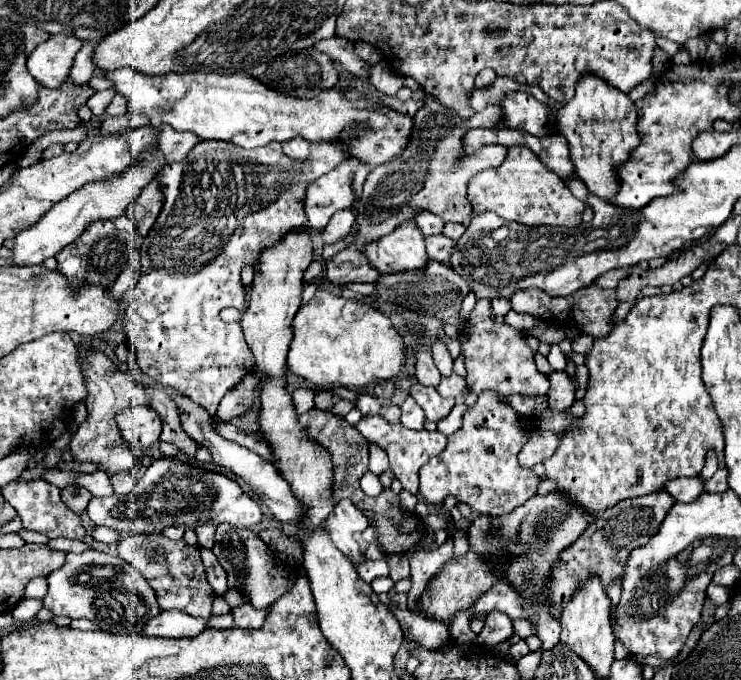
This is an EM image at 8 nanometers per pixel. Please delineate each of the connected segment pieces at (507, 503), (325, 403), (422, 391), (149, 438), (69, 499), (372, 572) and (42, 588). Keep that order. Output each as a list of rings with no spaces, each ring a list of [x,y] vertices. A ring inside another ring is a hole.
[[[485,390],[485,394],[467,408],[463,426],[449,436],[447,448],[421,468],[419,494],[433,504],[441,504],[447,496],[455,496],[479,514],[509,514],[513,508],[533,498],[537,494],[537,484],[541,482],[531,468],[523,468],[517,462],[517,454],[527,440],[529,428],[521,414],[501,400],[497,392]]]
[[[317,390],[315,392],[315,408],[331,410],[333,408],[333,390]]]
[[[419,382],[409,388],[409,394],[425,410],[427,420],[431,420],[431,422],[443,420],[455,406],[453,398],[443,398],[437,394],[437,390],[433,386],[421,386]]]
[[[131,406],[117,414],[117,424],[121,436],[139,448],[149,448],[159,440],[161,434],[161,418],[149,406]]]
[[[69,486],[69,488],[63,488],[61,490],[61,498],[63,502],[77,514],[81,514],[85,508],[87,508],[87,502],[91,500],[91,494],[89,490],[81,488],[81,486]]]
[[[379,558],[379,560],[361,560],[357,562],[357,568],[359,570],[359,576],[365,580],[365,582],[373,582],[373,578],[379,578],[379,576],[387,576],[389,574],[389,566],[387,566],[387,558]]]
[[[33,578],[25,588],[25,598],[43,598],[47,594],[47,578]]]

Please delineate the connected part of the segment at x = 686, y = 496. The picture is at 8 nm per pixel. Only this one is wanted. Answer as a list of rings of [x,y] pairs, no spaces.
[[[677,478],[667,482],[665,490],[669,490],[675,502],[693,502],[703,492],[703,482],[699,478]]]

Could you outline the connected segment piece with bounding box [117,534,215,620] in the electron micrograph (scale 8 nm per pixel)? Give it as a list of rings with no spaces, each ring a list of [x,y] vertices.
[[[127,534],[117,542],[119,556],[135,566],[157,594],[161,610],[181,610],[189,616],[211,618],[213,588],[206,580],[205,568],[199,556],[199,546],[189,546],[183,540],[169,540],[163,534]]]

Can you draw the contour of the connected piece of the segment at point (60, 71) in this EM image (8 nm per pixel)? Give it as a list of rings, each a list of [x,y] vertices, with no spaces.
[[[63,34],[51,36],[29,54],[27,68],[39,84],[47,88],[59,88],[69,76],[73,58],[81,46],[83,46],[81,38],[77,40],[73,36]]]

